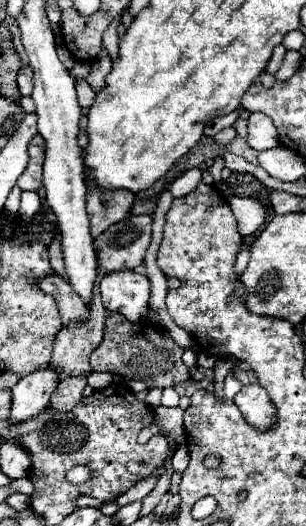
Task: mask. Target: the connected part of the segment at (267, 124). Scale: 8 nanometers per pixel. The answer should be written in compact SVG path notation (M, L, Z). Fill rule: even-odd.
M251 114L249 116L249 134L247 134L247 144L261 152L261 150L269 150L277 146L277 130L273 126L273 122L269 118L265 118L265 114Z

